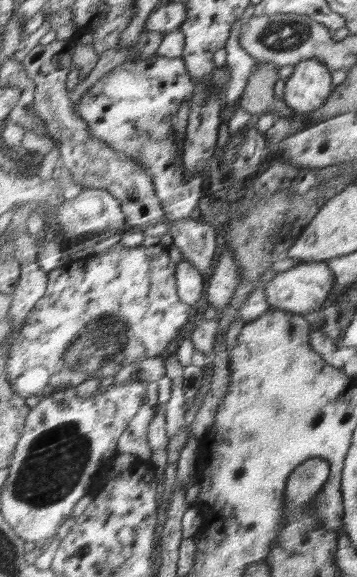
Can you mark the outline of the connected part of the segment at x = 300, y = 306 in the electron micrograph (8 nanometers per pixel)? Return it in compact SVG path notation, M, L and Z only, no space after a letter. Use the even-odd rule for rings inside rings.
M307 262L280 273L273 281L265 284L265 287L273 309L289 310L305 315L313 311L320 311L324 307L334 290L335 282L335 272L328 262Z

